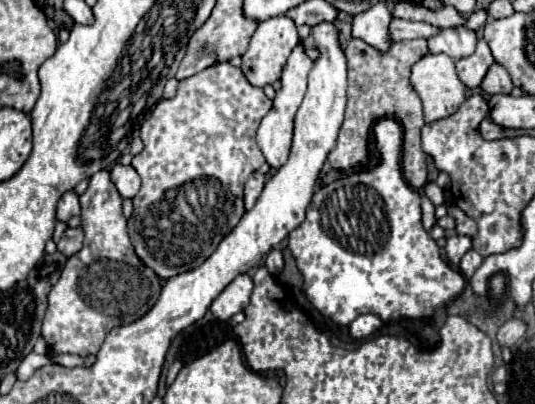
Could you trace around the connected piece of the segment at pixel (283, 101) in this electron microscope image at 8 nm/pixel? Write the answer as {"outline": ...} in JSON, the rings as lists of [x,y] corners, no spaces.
{"outline":[[[299,42],[295,46],[295,50],[291,52],[287,64],[285,64],[285,70],[281,74],[281,90],[277,92],[275,100],[273,100],[273,108],[269,110],[269,114],[261,120],[261,126],[257,130],[257,144],[267,160],[267,164],[271,168],[281,168],[287,158],[289,158],[289,150],[291,150],[291,138],[293,138],[293,120],[295,120],[295,114],[305,98],[305,92],[307,92],[307,74],[309,70],[313,68],[313,60],[305,54],[305,46]]]}

